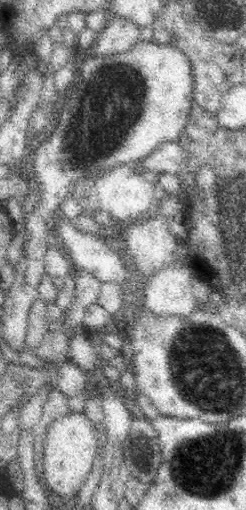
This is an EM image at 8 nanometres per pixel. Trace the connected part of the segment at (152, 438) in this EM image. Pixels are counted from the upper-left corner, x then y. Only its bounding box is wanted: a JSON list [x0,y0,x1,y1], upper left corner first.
[122,414,161,486]

